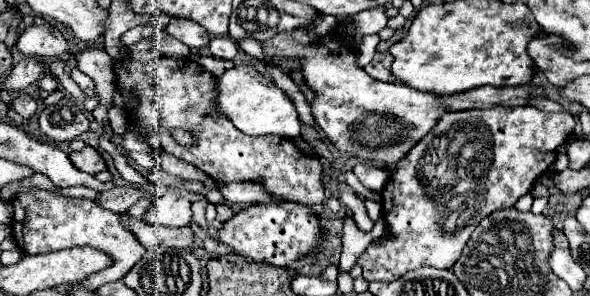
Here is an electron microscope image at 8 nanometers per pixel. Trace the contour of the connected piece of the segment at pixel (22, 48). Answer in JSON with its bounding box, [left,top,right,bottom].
[18,25,70,57]

